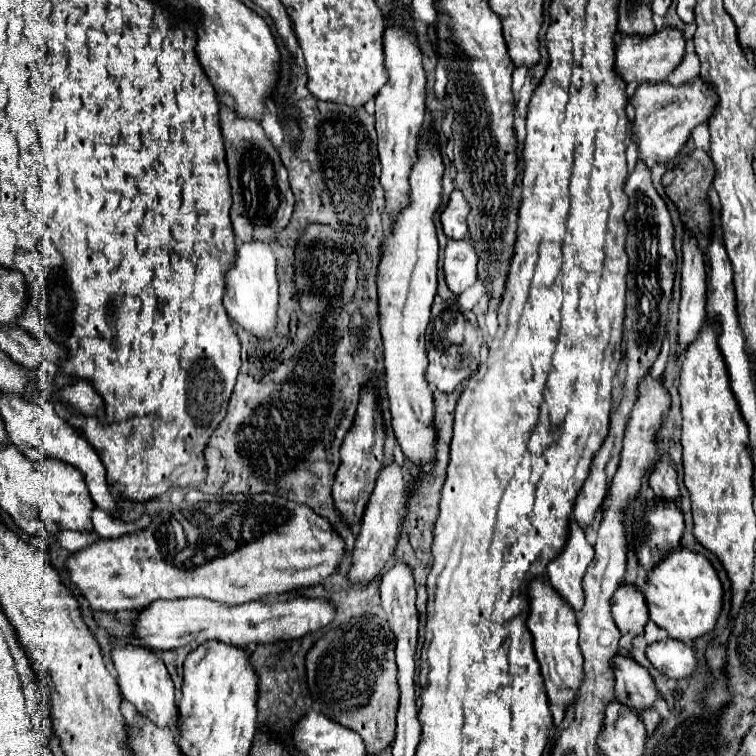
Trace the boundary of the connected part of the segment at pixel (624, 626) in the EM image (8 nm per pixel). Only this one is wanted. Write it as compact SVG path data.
M619 586L611 598L611 614L621 634L643 634L649 612L643 594L635 586Z

